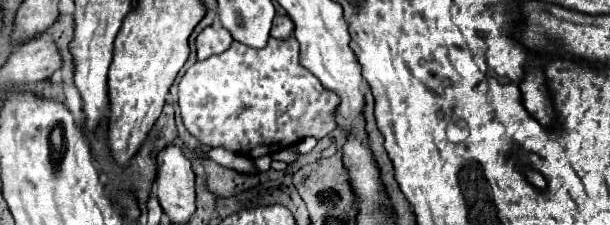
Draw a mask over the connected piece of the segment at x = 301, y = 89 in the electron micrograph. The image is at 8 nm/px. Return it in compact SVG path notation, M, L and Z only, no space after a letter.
M294 36L284 40L270 38L268 44L260 50L240 42L232 42L232 46L226 52L210 56L190 66L178 86L180 112L184 126L190 130L190 134L196 136L200 144L206 144L210 148L222 146L230 152L246 154L250 158L270 156L278 150L298 144L308 136L320 140L332 134L338 128L334 116L336 106L340 106L340 98L332 90L328 92L328 88L324 88L320 80L300 64L298 46L300 44Z

